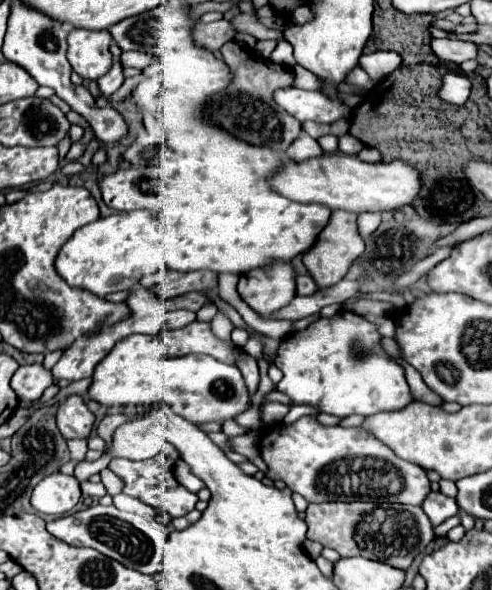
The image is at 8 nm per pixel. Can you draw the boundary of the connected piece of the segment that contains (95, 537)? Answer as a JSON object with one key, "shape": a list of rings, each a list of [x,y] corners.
{"shape":[[[96,504],[96,506],[90,506],[76,514],[48,522],[46,530],[52,536],[56,536],[72,546],[94,548],[94,550],[102,552],[104,556],[118,560],[126,568],[138,570],[142,574],[162,572],[162,550],[168,540],[168,530],[166,530],[166,526],[158,524],[154,518],[142,518],[142,516],[136,516],[130,512],[120,512],[114,506]]]}

